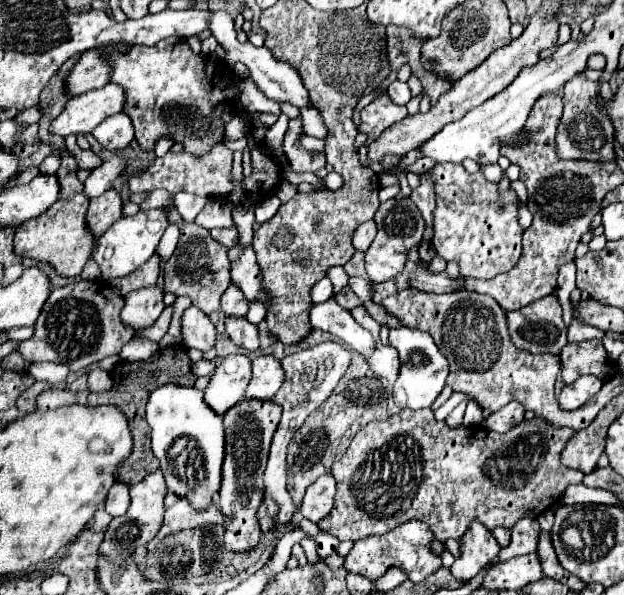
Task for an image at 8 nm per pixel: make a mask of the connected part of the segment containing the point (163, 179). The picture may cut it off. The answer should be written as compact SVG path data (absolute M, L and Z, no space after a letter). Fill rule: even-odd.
M220 142L214 144L214 148L204 154L202 158L192 156L188 152L168 152L162 158L154 158L152 166L146 170L140 170L138 174L128 178L128 188L130 192L138 194L138 192L150 192L156 188L164 188L170 194L176 192L192 192L204 198L228 198L236 186L232 182L232 152Z

